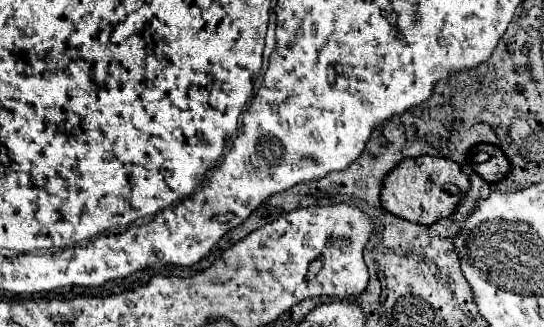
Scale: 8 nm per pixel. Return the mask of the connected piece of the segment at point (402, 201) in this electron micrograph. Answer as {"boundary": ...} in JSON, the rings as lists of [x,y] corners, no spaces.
{"boundary":[[[416,157],[416,159],[404,159],[400,161],[392,173],[388,173],[382,181],[382,191],[380,191],[380,201],[382,207],[388,209],[388,213],[408,219],[412,223],[422,223],[422,225],[432,225],[434,221],[448,217],[456,203],[460,201],[460,195],[450,195],[442,191],[444,183],[454,183],[460,191],[470,189],[468,175],[462,171],[462,167],[450,159],[440,159],[440,157]]]}

